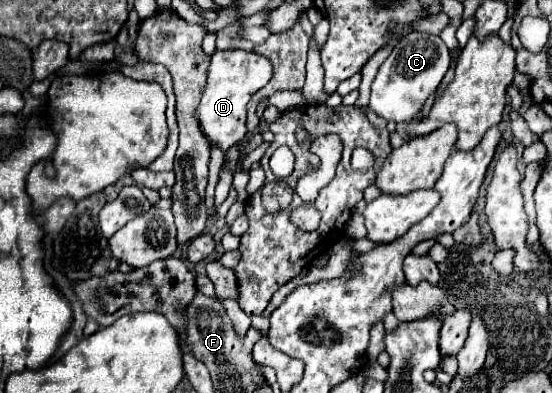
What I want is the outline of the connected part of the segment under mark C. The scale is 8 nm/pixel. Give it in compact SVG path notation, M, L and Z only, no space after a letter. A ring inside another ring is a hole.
M413 32L409 38L403 38L389 58L381 64L373 84L371 84L371 110L375 110L385 120L393 122L411 122L417 118L425 100L441 84L449 68L449 50L439 36L427 32Z

